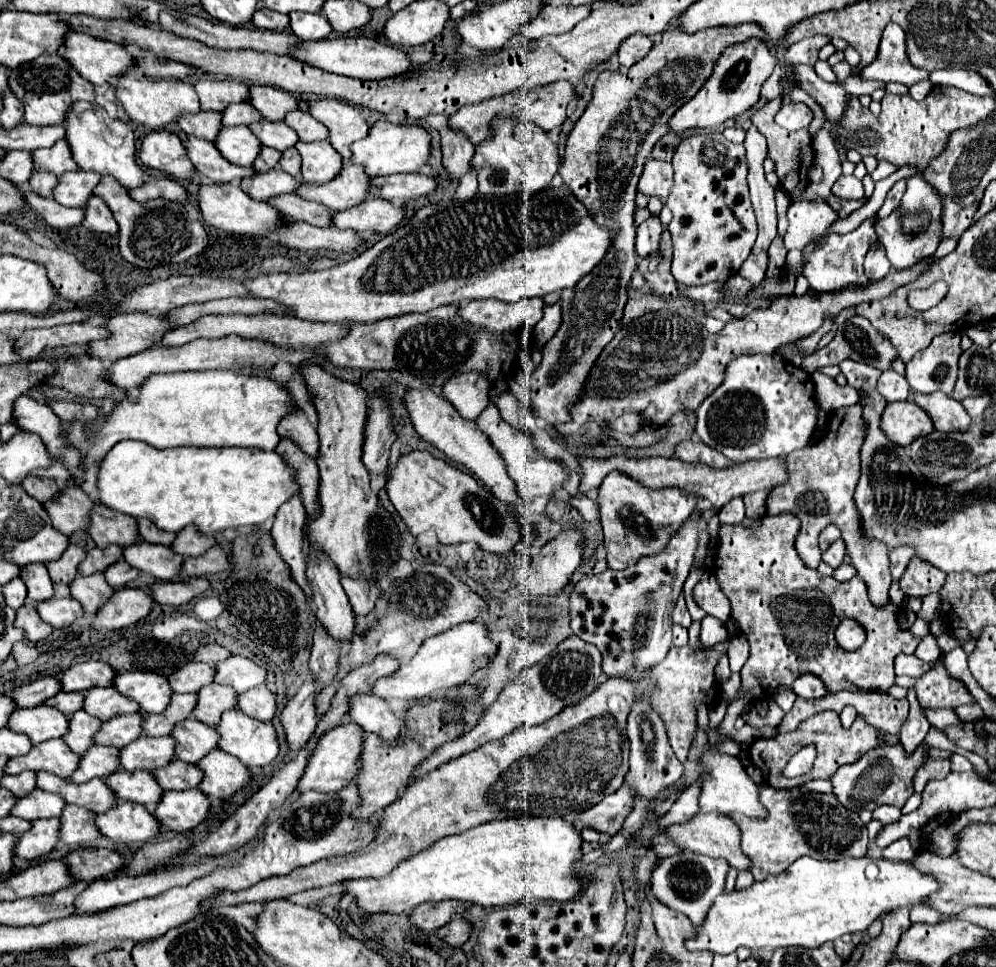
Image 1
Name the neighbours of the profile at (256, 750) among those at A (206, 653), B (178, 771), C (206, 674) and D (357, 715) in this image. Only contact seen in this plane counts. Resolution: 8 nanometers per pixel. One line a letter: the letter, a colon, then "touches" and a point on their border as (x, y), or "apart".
A: apart
B: apart
C: apart
D: apart

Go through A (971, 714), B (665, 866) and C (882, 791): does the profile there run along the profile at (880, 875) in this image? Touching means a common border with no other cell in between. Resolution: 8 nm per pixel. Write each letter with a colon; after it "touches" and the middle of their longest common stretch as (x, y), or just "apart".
A: apart
B: touches (709, 909)
C: apart

